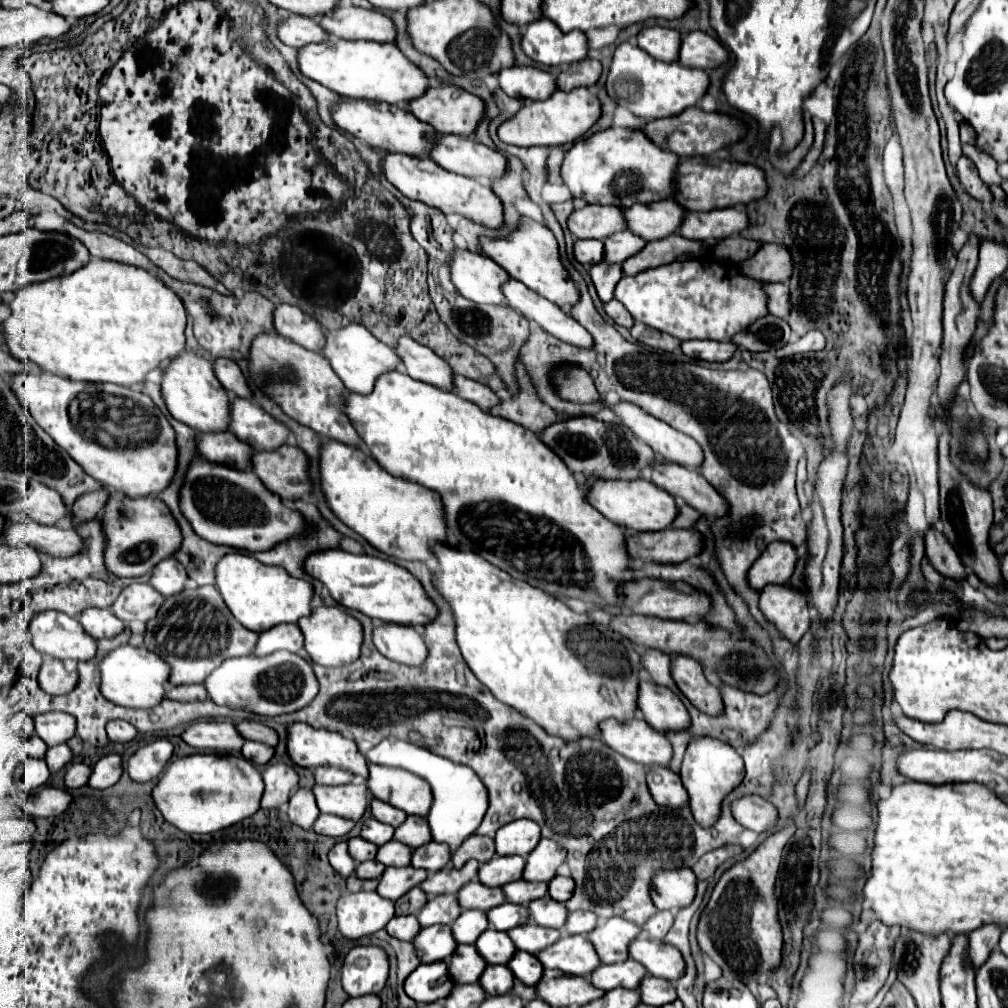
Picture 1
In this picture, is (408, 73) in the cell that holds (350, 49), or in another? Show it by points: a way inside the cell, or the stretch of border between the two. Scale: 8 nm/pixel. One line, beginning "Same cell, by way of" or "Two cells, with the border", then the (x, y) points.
Same cell, by way of (393, 62)

